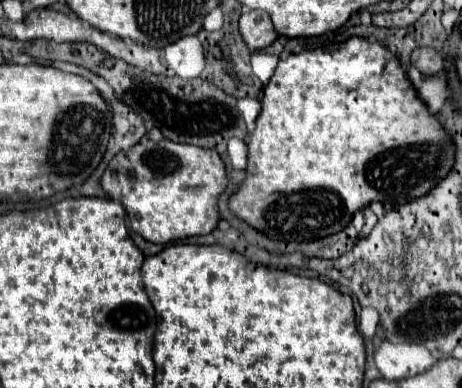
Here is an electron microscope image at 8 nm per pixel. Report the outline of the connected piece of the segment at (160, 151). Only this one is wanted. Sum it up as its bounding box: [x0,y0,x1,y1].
[101,140,229,244]

